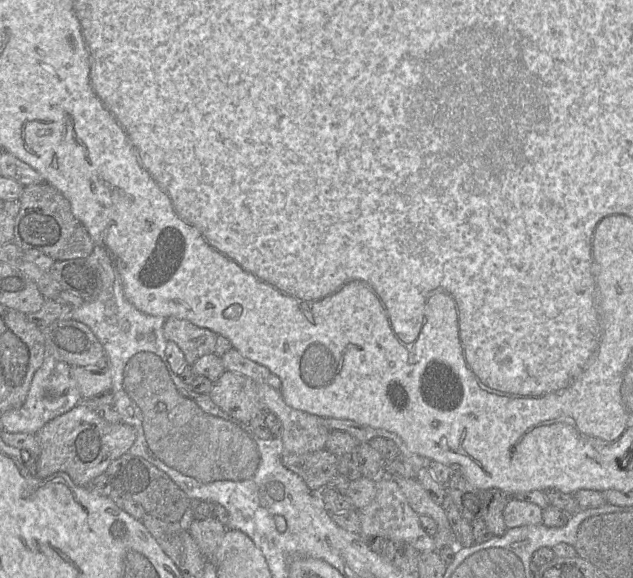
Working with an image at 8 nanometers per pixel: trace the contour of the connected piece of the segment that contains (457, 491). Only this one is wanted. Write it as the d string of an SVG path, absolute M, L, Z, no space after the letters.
M455 471L446 488L460 515L468 523L483 519L495 537L506 532L504 509L510 499L506 493L495 488L481 490Z

